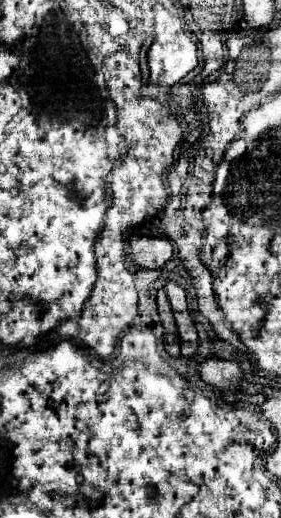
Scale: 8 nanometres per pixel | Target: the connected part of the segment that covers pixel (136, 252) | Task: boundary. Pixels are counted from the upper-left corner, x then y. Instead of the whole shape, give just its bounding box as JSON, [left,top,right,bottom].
[130,236,172,270]

